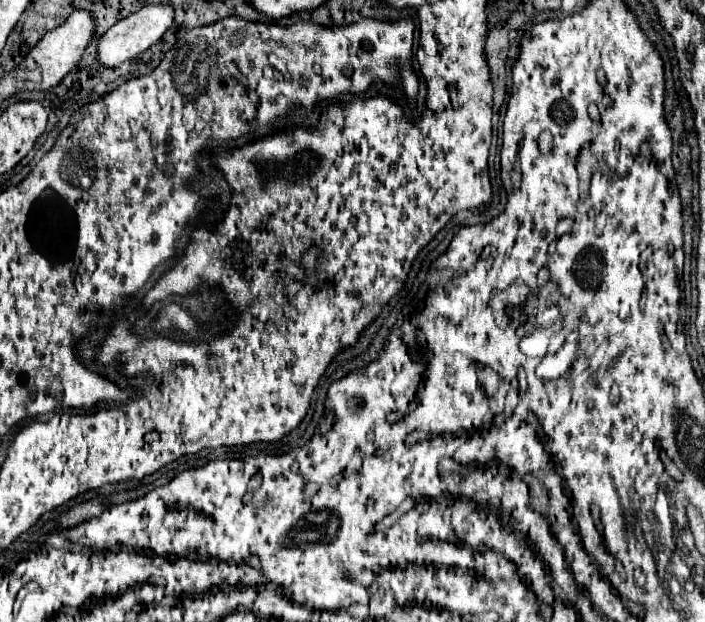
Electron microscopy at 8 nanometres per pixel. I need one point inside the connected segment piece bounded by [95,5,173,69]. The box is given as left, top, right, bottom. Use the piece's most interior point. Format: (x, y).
(129, 37)

